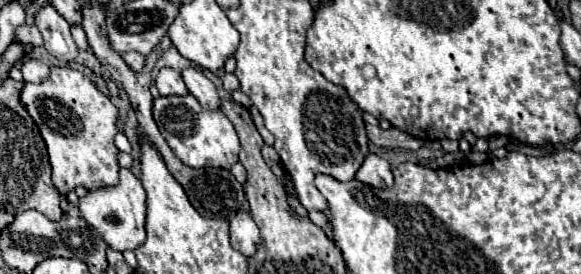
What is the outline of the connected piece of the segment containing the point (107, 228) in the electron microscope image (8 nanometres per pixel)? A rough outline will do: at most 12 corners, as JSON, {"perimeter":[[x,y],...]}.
{"perimeter":[[130,169],[80,213],[114,251],[146,241],[146,191]]}

